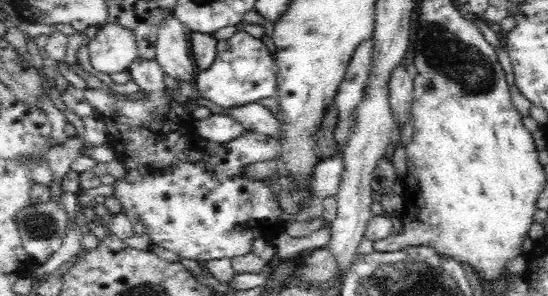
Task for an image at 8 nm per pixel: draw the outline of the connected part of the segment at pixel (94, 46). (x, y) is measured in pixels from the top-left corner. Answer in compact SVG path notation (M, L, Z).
M107 21L99 26L96 35L87 40L87 46L89 47L89 57L94 71L100 71L104 75L127 71L128 66L138 57L136 36L132 34L132 30L122 28L118 22Z

